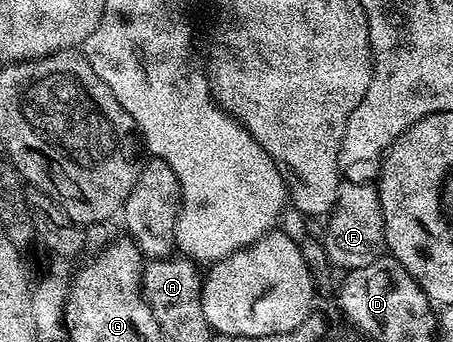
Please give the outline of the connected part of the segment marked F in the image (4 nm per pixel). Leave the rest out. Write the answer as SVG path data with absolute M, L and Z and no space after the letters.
M349 183L341 186L330 214L327 216L328 232L324 235L324 247L328 250L328 259L337 263L343 269L354 267L368 267L376 259L381 258L385 250L384 242L384 218L382 217L382 205L380 204L379 190L372 183Z

